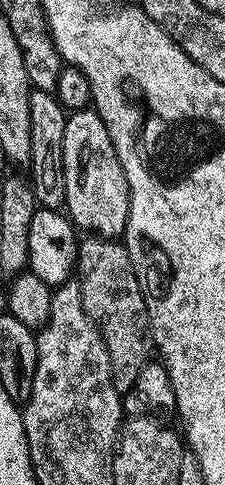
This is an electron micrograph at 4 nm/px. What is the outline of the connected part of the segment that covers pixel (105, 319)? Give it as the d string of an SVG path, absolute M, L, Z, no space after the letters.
M101 237L83 238L78 244L76 275L82 285L84 309L98 326L108 349L114 387L119 393L133 392L136 377L140 377L140 369L148 362L146 343L148 347L150 318L146 312L143 280L126 252L125 242Z

